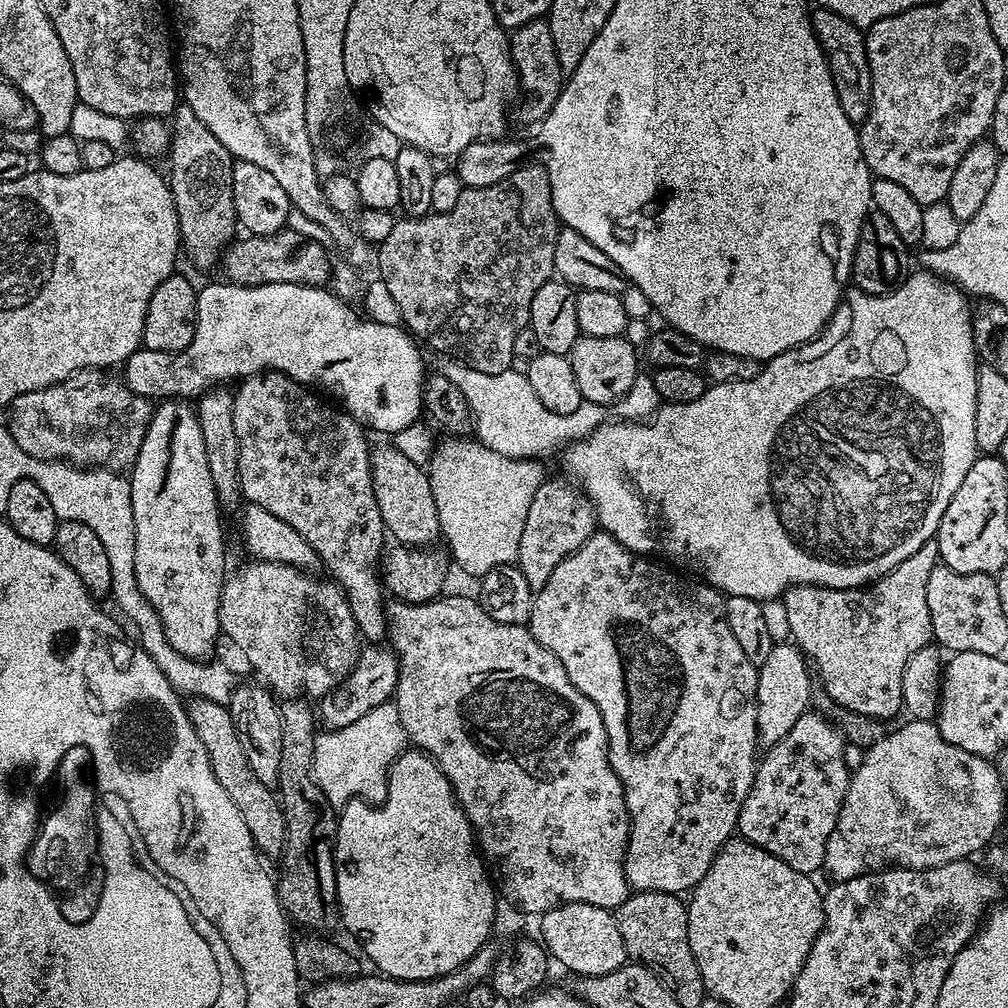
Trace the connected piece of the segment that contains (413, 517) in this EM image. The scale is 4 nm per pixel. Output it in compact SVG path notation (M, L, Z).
M395 443L380 444L371 449L372 454L372 489L374 498L378 498L378 510L382 514L385 533L392 536L397 545L409 548L423 549L432 539L440 536L440 523L438 522L438 506L434 506L434 490L430 486L427 471L421 465L410 462L402 450L398 450Z

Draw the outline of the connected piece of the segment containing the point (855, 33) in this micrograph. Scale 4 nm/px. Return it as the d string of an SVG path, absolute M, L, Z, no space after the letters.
M817 7L812 12L812 29L828 60L834 90L842 106L842 114L850 118L854 125L863 124L872 109L872 79L870 78L870 58L866 58L865 33L857 24L852 24L842 14Z

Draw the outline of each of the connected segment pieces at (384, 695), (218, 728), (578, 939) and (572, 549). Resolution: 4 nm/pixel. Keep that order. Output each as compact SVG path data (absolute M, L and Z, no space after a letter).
M378 644L361 647L356 658L356 665L350 670L347 678L334 691L319 697L318 716L323 727L331 730L350 726L350 722L358 722L358 718L370 714L370 710L374 710L374 706L389 703L396 695L399 677L400 659L396 657L396 653L391 647Z
M192 698L187 701L188 717L198 734L202 738L202 746L206 746L206 754L210 754L210 764L214 776L218 778L226 794L234 806L242 814L246 826L250 829L250 838L254 838L256 848L265 857L283 857L284 839L286 838L286 818L284 809L278 799L277 793L266 782L258 782L254 770L250 770L250 761L246 759L244 742L240 739L238 730L232 721L232 715L227 707L218 702L219 699L201 700Z
M563 904L543 913L539 920L538 936L548 949L549 957L576 976L610 974L610 970L618 970L626 962L618 922L609 909L589 904Z
M548 478L542 486L538 486L538 494L534 494L534 502L530 502L530 510L526 513L526 526L522 526L522 542L518 542L520 555L518 567L533 590L546 586L546 578L554 574L554 566L558 566L558 562L577 552L598 528L592 501L580 491L579 487L573 486L567 479L559 479Z

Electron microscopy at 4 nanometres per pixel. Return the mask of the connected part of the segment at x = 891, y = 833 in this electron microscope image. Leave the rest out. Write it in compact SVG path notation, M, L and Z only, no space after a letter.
M909 719L908 724L901 726L897 732L889 731L873 748L865 751L865 761L856 771L851 773L846 790L846 798L840 807L835 830L826 842L826 858L823 871L829 872L833 881L849 880L855 876L863 876L866 872L878 872L886 868L933 868L949 864L955 860L966 860L983 853L997 839L996 831L1004 820L1004 790L1006 783L999 777L995 763L991 759L975 756L942 738L939 727L931 720Z

